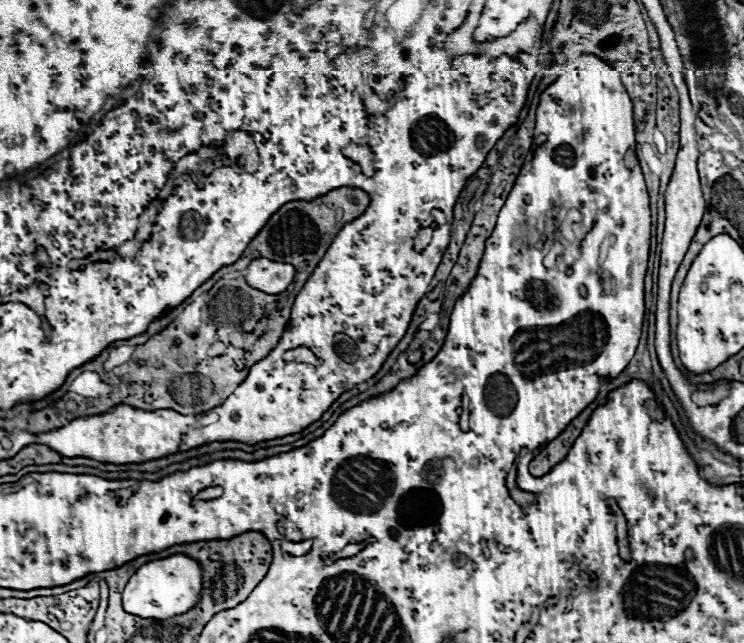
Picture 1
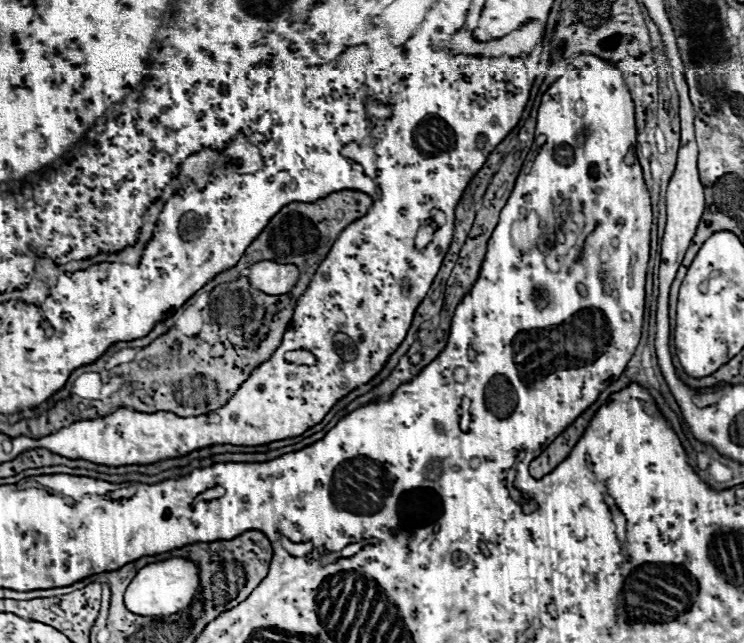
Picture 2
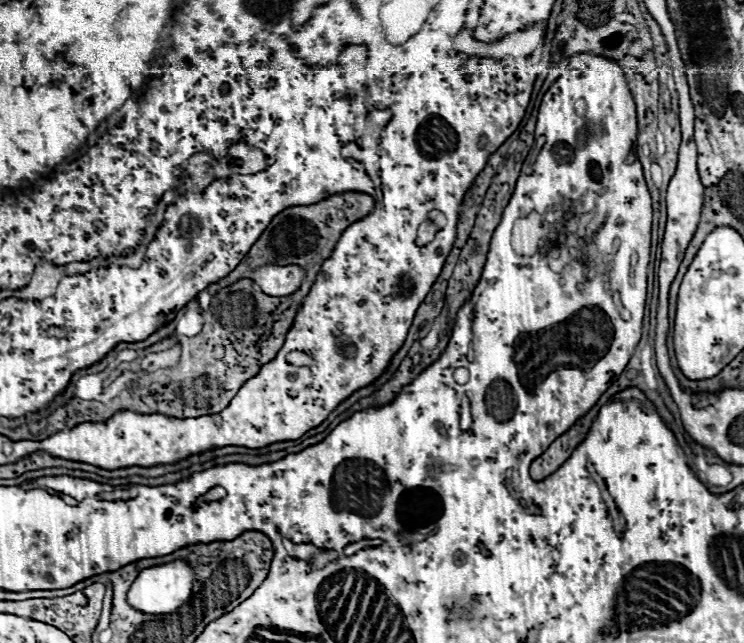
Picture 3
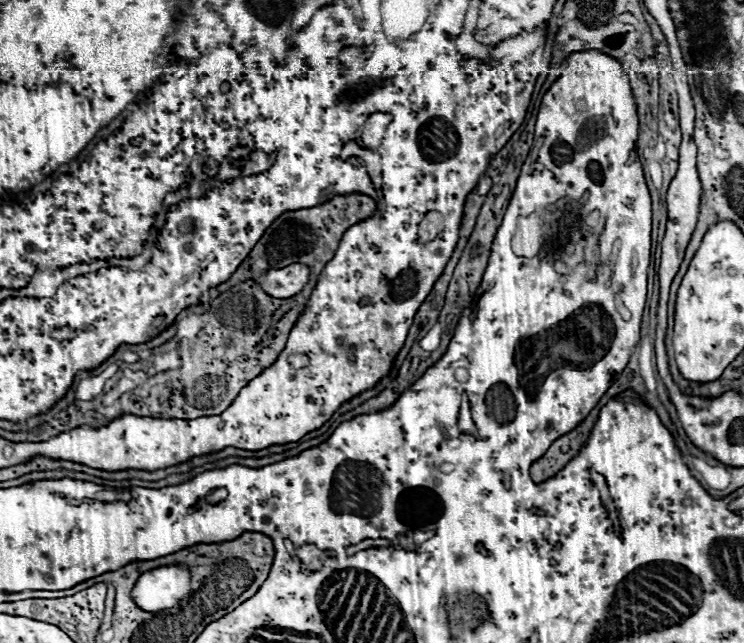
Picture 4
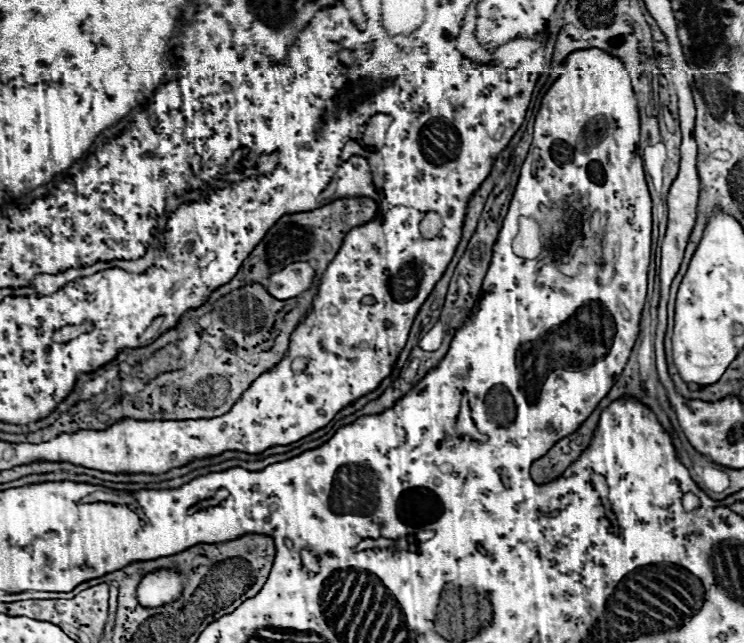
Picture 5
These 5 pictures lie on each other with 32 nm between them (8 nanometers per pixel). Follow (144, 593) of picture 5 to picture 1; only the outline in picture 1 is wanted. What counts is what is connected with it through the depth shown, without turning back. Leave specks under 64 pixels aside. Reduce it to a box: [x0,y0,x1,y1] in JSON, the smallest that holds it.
[122,556,202,618]

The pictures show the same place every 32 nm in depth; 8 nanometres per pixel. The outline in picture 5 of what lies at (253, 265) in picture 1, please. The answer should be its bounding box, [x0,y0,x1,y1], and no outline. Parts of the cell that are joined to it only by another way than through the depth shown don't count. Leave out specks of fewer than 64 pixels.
[266,262,316,300]

